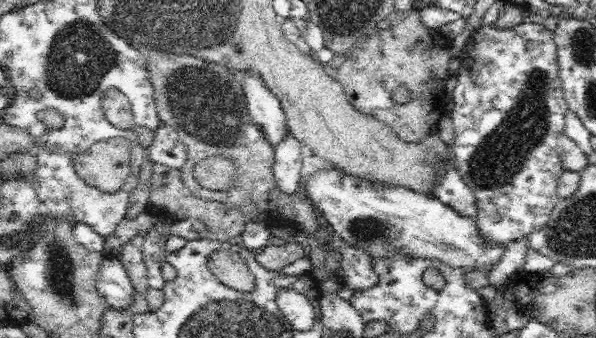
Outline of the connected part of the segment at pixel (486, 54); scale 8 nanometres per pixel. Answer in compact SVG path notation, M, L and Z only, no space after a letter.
M539 21L537 23L522 22L513 29L496 28L495 23L492 23L492 25L482 26L471 34L458 59L461 67L457 77L456 87L453 89L454 109L451 118L455 136L451 144L451 149L455 154L455 163L458 165L460 176L462 176L466 185L472 188L477 199L476 220L478 232L480 232L482 240L486 240L488 244L508 244L510 241L520 240L542 229L549 220L552 210L560 200L557 194L557 182L564 170L560 161L557 141L559 140L560 133L564 131L565 117L569 108L563 97L562 81L559 77L557 46L554 42L552 30L542 25Z

